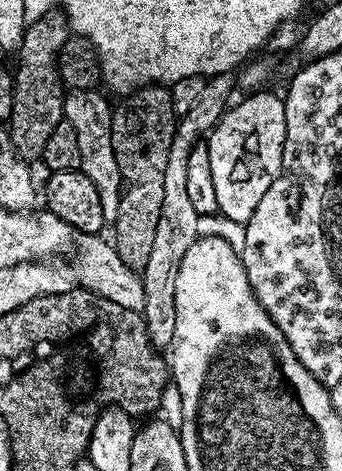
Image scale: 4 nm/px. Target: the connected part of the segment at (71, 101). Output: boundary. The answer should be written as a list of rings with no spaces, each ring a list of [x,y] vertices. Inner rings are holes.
[[[99,90],[68,91],[63,97],[63,119],[68,120],[77,133],[77,143],[81,149],[78,171],[83,172],[89,178],[89,182],[93,182],[93,186],[97,186],[104,221],[113,222],[117,218],[117,206],[123,197],[123,179],[119,173],[117,158],[113,154],[111,137],[113,104],[110,104],[106,98],[108,99]]]

